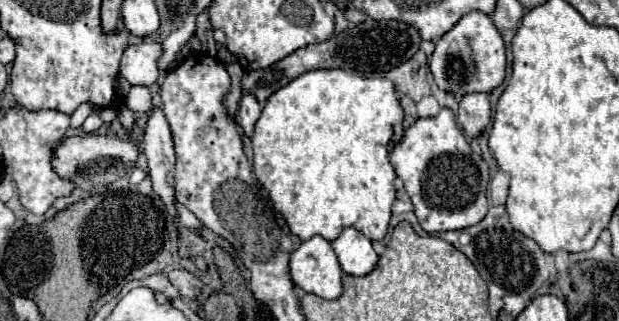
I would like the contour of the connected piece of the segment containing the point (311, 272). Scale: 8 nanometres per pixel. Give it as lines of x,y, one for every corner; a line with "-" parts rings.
314,235
292,253
292,281
306,293
326,297
330,301
342,295
342,267
328,239

